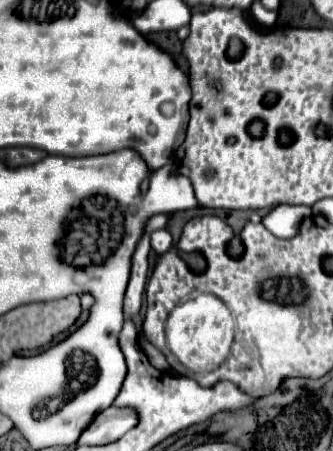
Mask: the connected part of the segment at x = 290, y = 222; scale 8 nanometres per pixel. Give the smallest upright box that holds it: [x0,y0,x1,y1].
[262,205,310,239]

